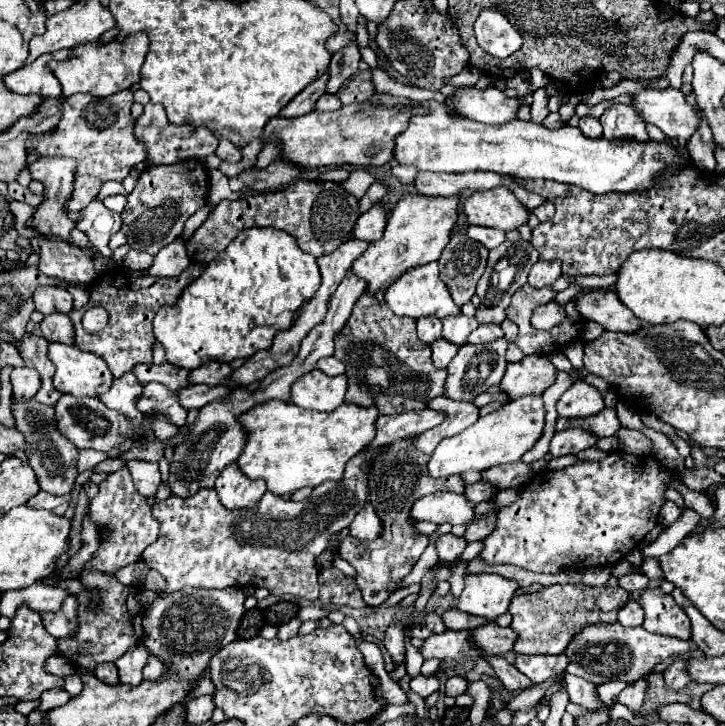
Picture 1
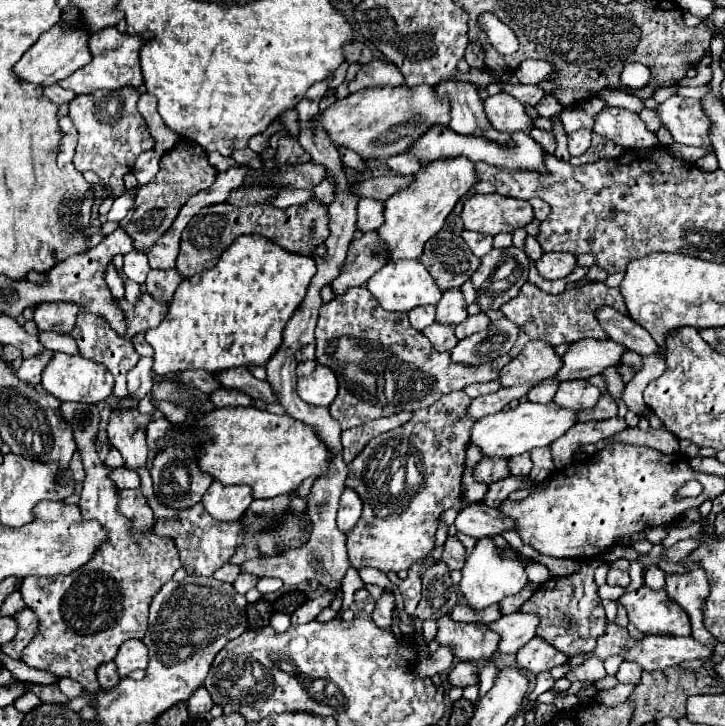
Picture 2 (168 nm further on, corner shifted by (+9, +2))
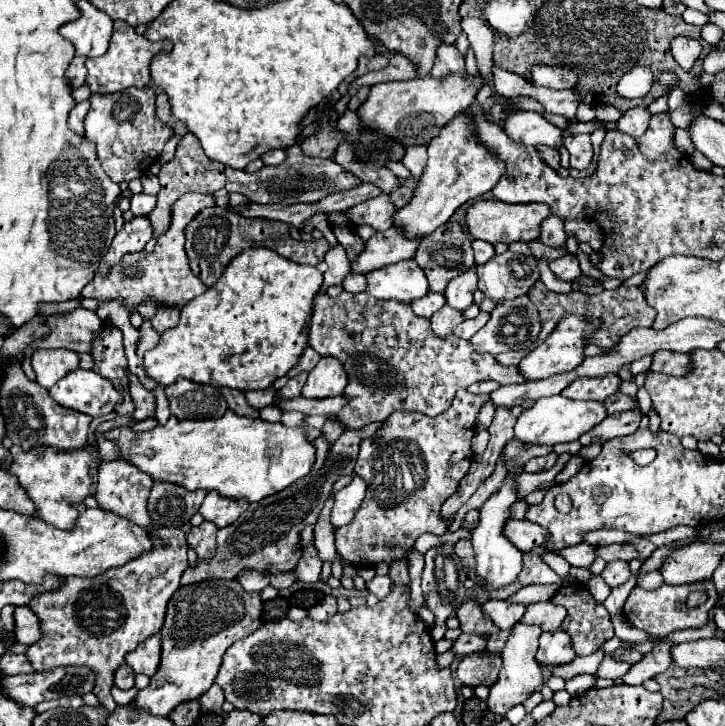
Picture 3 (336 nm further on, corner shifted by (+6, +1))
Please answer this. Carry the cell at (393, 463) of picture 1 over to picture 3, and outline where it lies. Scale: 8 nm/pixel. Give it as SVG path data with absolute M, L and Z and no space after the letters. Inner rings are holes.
M459 390L449 406L447 412L431 418L425 414L401 410L393 412L391 418L377 430L375 436L365 438L361 442L359 458L355 464L355 474L361 476L367 484L367 494L357 508L357 514L353 516L353 522L349 526L341 526L337 530L337 552L351 564L355 566L373 566L379 560L391 562L395 558L403 558L415 544L415 538L421 536L423 532L431 534L445 534L445 522L439 520L439 510L441 504L453 496L459 488L461 478L467 474L473 452L471 452L471 438L475 434L475 418L483 402L487 402L487 394L471 394L467 390Z

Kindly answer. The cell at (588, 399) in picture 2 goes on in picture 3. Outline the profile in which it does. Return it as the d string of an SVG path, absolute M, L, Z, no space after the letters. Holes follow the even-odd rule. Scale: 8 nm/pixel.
M607 374L603 378L577 378L561 392L561 396L571 400L605 400L617 392L619 384L621 378L617 374Z

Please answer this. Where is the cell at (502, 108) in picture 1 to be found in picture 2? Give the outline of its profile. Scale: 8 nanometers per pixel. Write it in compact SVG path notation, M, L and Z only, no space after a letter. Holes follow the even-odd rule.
M500 93L500 95L492 95L484 99L484 111L492 127L498 131L504 131L504 133L526 131L528 133L532 129L532 119L526 115L524 105L508 93Z

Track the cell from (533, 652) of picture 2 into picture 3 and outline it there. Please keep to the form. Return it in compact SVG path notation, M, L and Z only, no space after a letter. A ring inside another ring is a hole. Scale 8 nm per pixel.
M565 630L555 632L543 632L539 638L539 650L537 650L537 662L541 664L567 664L575 658L575 650L571 646L569 634Z

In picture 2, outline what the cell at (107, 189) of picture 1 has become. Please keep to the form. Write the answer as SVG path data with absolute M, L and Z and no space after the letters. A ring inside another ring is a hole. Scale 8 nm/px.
M154 149L141 153L133 168L133 173L139 185L149 183L160 170L160 159Z

